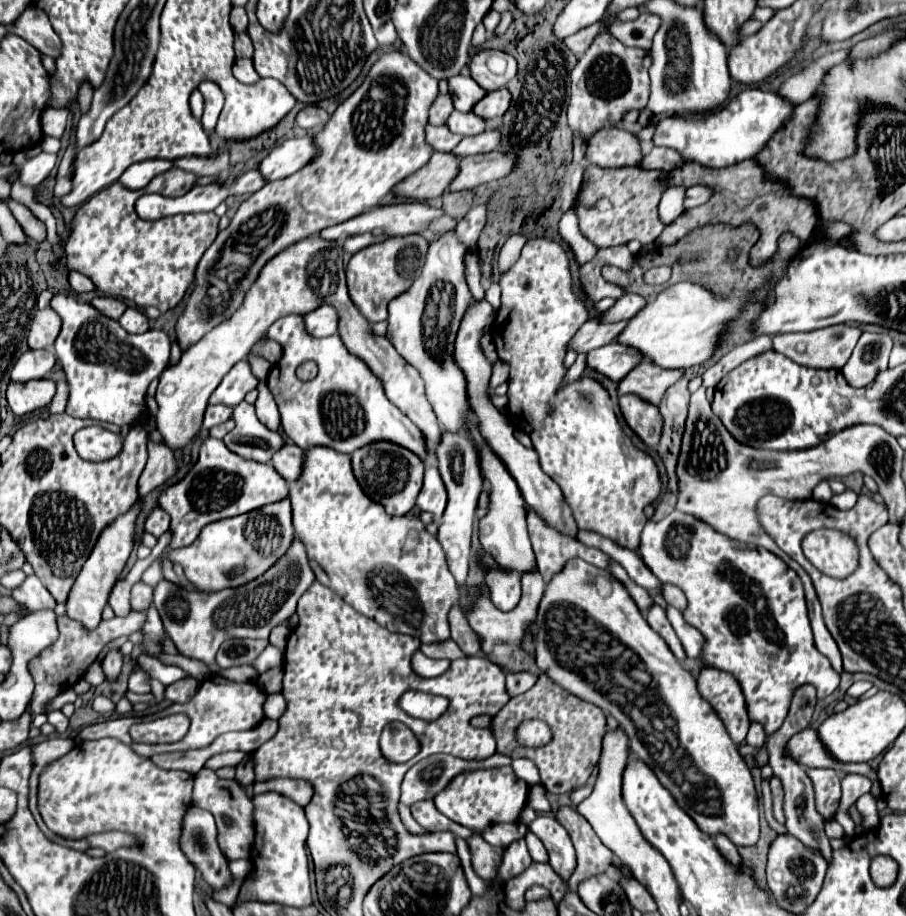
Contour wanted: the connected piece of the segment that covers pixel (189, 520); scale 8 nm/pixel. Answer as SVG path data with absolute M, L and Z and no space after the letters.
M211 437L205 439L201 443L199 457L197 457L195 465L189 469L189 473L181 481L177 481L177 483L169 485L165 491L161 491L161 495L157 499L159 507L171 517L171 525L169 525L171 543L161 553L161 569L163 569L165 579L169 579L171 583L175 583L181 588L191 587L186 579L173 573L173 563L169 559L171 551L191 545L199 537L201 529L209 523L225 519L225 517L249 513L267 503L281 501L283 497L287 497L287 493L289 493L287 481L269 463L257 463L257 461L243 459L243 457L235 455L233 451L229 451L223 441L211 439Z

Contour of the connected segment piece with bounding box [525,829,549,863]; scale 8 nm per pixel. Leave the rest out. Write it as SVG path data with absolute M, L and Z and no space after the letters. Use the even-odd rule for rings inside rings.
M529 829L525 833L525 841L527 841L527 847L529 847L529 854L533 861L538 863L547 863L549 860L548 852L543 847L541 839L537 835L533 835Z

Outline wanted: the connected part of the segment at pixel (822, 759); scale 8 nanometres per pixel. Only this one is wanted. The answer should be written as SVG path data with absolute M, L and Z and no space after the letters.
M807 727L805 731L801 731L789 739L789 753L795 761L799 761L801 765L807 765L807 767L827 767L827 769L835 769L839 773L859 773L865 777L875 777L875 773L871 771L871 767L867 763L845 765L845 763L833 759L831 753L827 753L825 745L821 743L817 731L811 727Z

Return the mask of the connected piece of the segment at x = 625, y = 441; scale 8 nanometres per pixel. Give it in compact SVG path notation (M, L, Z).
M529 239L511 269L501 273L499 285L501 307L497 311L497 323L501 323L501 341L495 341L495 347L499 359L509 365L509 419L515 427L519 427L519 417L525 421L525 433L533 441L533 449L539 455L539 465L561 487L565 501L573 509L579 529L599 533L625 549L639 551L641 529L647 523L643 507L661 497L663 485L653 457L635 447L633 441L623 433L621 423L611 407L607 389L593 377L585 375L575 383L563 385L563 377L567 373L567 367L563 365L565 347L579 325L589 319L585 301L573 291L565 247L553 239Z

